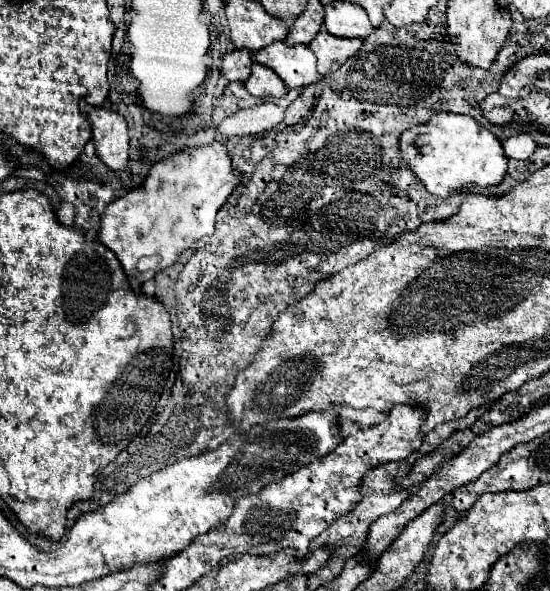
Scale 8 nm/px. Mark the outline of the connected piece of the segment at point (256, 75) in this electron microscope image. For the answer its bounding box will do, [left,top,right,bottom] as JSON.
[246,63,288,97]

